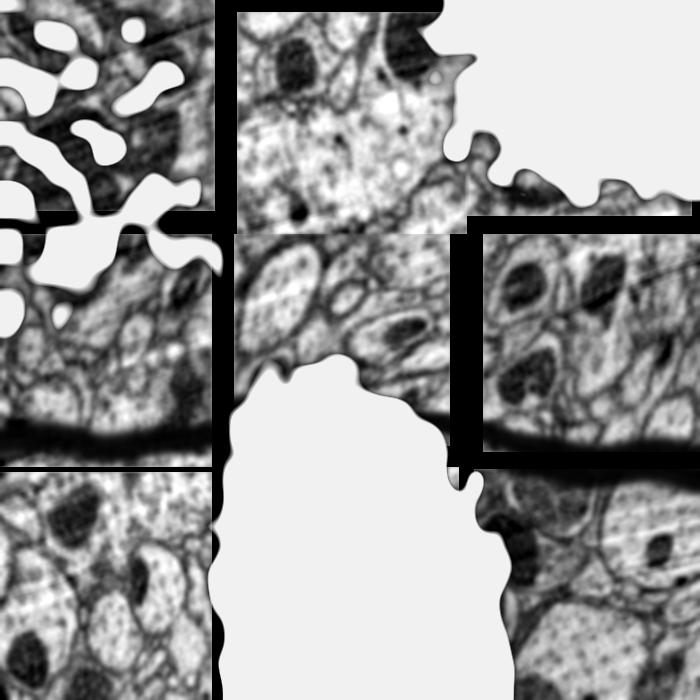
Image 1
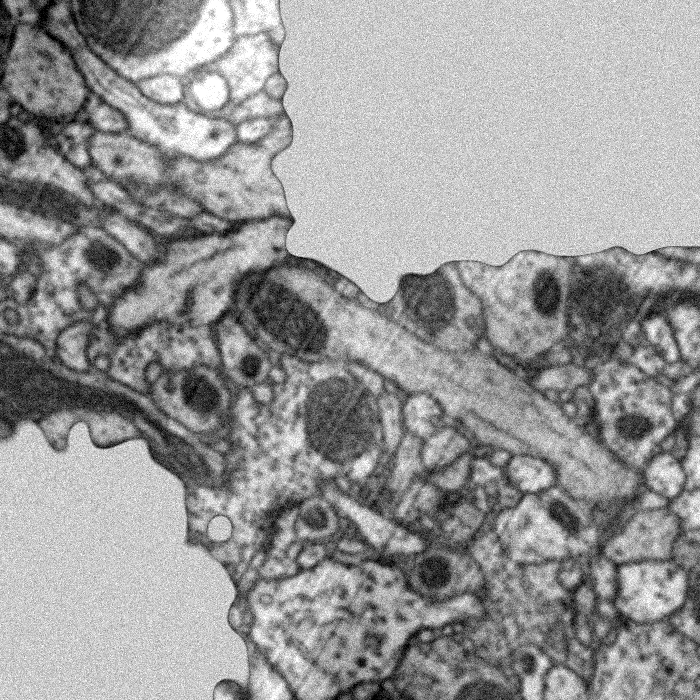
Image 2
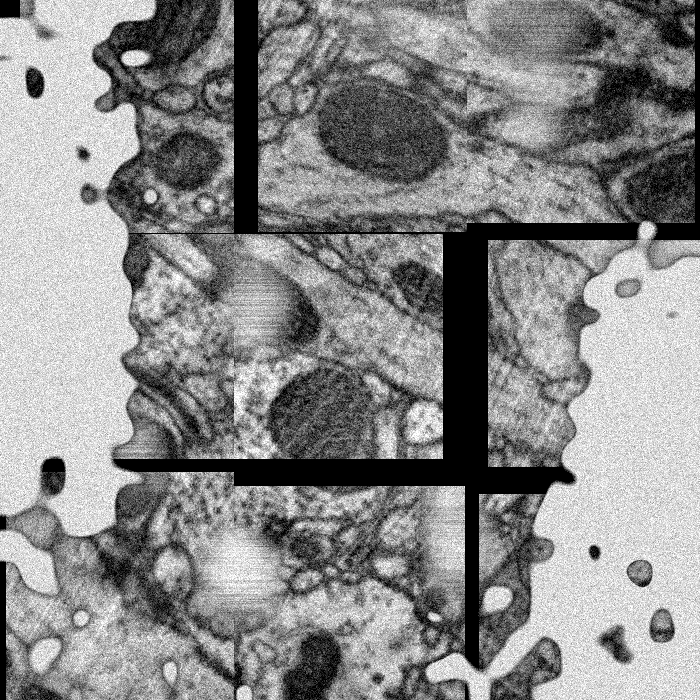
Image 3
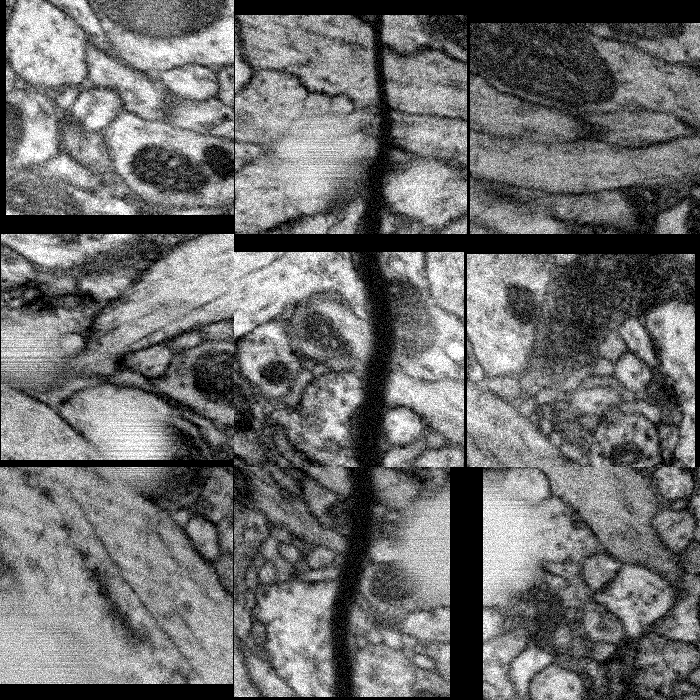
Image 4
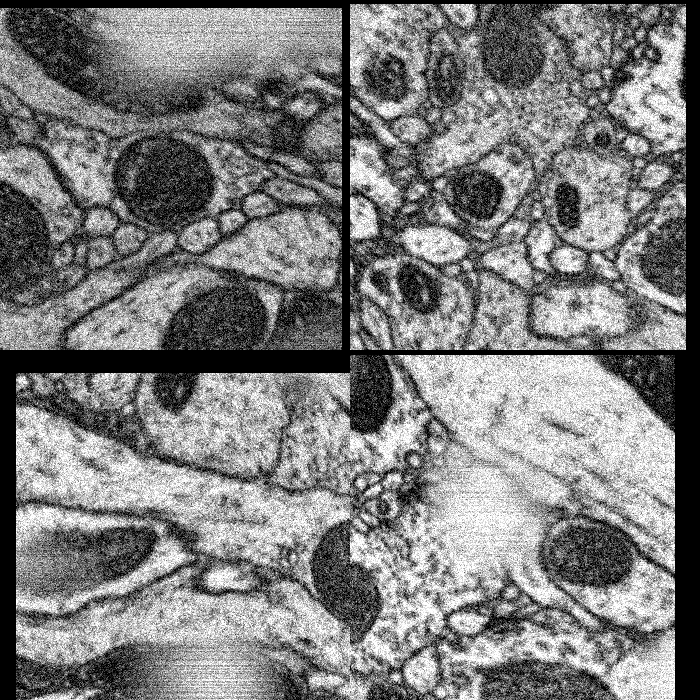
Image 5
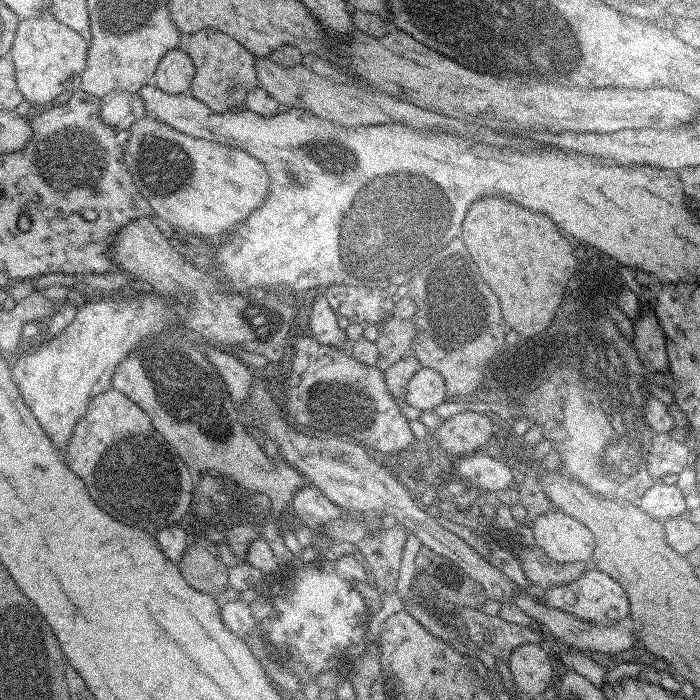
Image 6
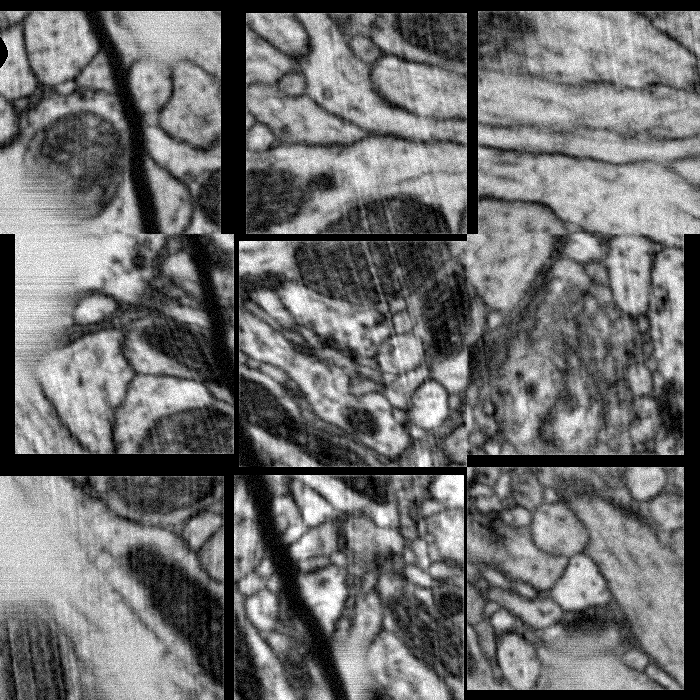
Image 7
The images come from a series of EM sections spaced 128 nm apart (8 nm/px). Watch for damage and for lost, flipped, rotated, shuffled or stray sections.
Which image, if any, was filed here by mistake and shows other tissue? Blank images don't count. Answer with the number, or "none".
1

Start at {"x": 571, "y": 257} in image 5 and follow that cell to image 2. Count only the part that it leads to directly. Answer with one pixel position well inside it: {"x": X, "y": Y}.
{"x": 423, "y": 417}

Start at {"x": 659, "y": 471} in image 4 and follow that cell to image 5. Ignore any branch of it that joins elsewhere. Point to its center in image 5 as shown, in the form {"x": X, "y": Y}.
{"x": 357, "y": 217}

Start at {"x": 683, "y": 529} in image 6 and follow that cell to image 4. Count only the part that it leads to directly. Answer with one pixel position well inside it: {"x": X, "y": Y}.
{"x": 676, "y": 527}

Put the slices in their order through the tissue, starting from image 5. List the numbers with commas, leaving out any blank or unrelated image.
5, 3, 2, 4, 6, 7

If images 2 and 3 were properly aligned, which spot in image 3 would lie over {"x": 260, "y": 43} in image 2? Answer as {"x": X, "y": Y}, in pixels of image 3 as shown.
{"x": 274, "y": 46}

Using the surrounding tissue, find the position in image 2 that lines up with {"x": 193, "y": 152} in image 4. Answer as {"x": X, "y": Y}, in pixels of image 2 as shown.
{"x": 167, "y": 163}

